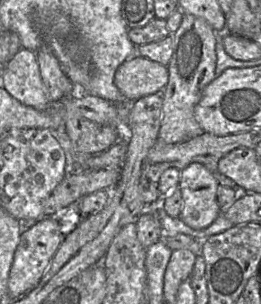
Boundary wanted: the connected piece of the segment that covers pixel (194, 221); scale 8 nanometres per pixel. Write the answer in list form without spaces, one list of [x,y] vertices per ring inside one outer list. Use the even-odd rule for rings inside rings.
[[[201,163],[189,164],[180,173],[178,187],[183,199],[180,219],[189,227],[201,230],[221,214],[216,194],[220,184]]]

